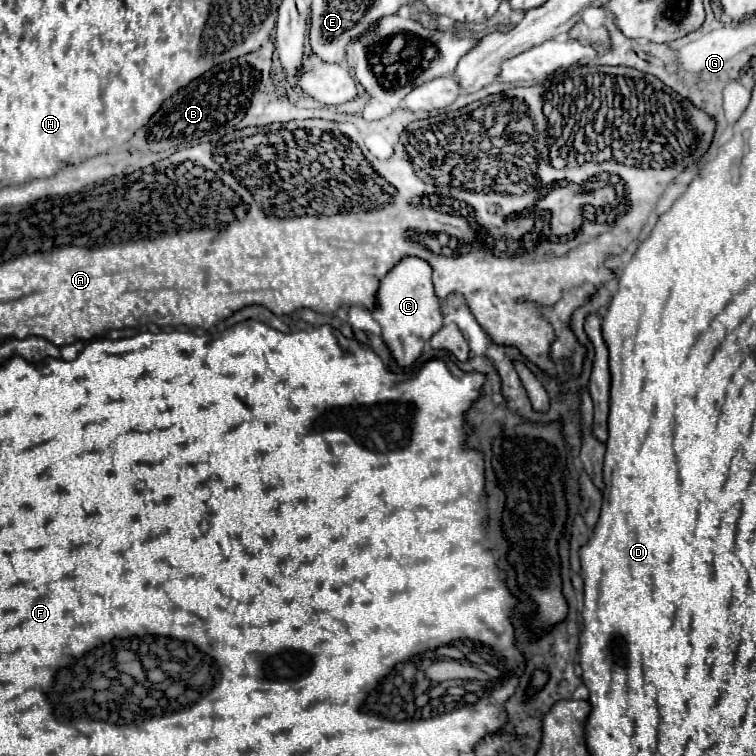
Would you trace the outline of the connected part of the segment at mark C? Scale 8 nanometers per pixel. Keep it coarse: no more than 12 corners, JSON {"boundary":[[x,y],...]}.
{"boundary":[[402,257],[372,317],[400,367],[442,329],[432,267]]}

